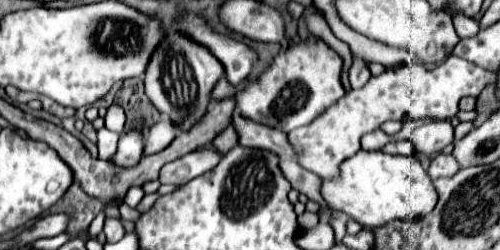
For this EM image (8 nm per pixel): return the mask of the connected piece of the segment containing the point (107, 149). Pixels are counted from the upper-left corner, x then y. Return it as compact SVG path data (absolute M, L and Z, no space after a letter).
M100 128L100 130L96 130L96 136L98 136L96 146L98 146L100 158L102 160L108 160L116 152L116 144L118 144L120 134L116 134L116 132L108 130L108 128Z

